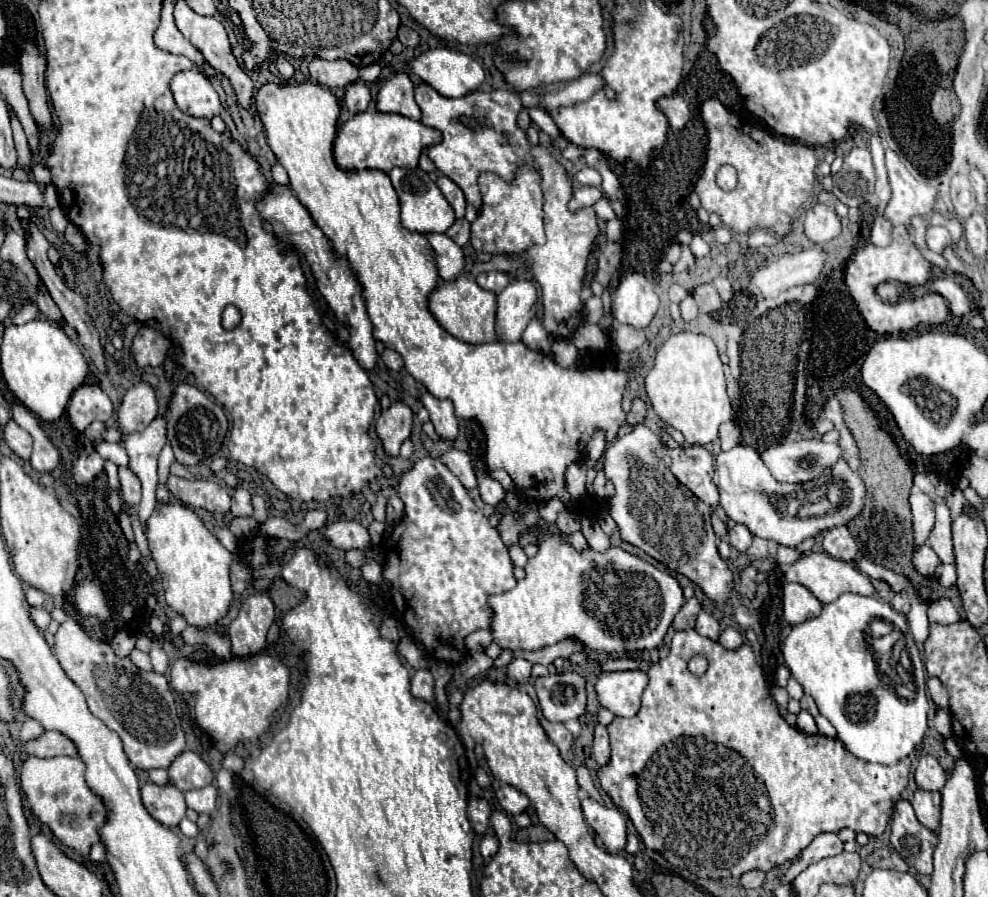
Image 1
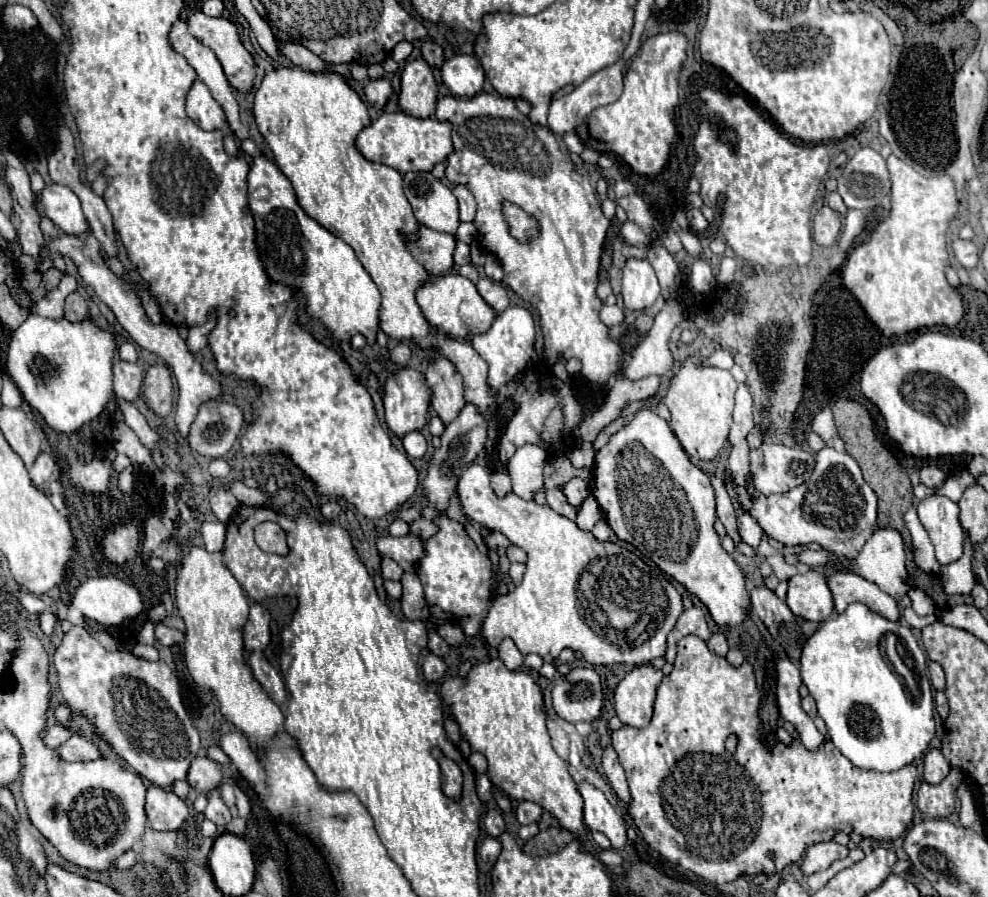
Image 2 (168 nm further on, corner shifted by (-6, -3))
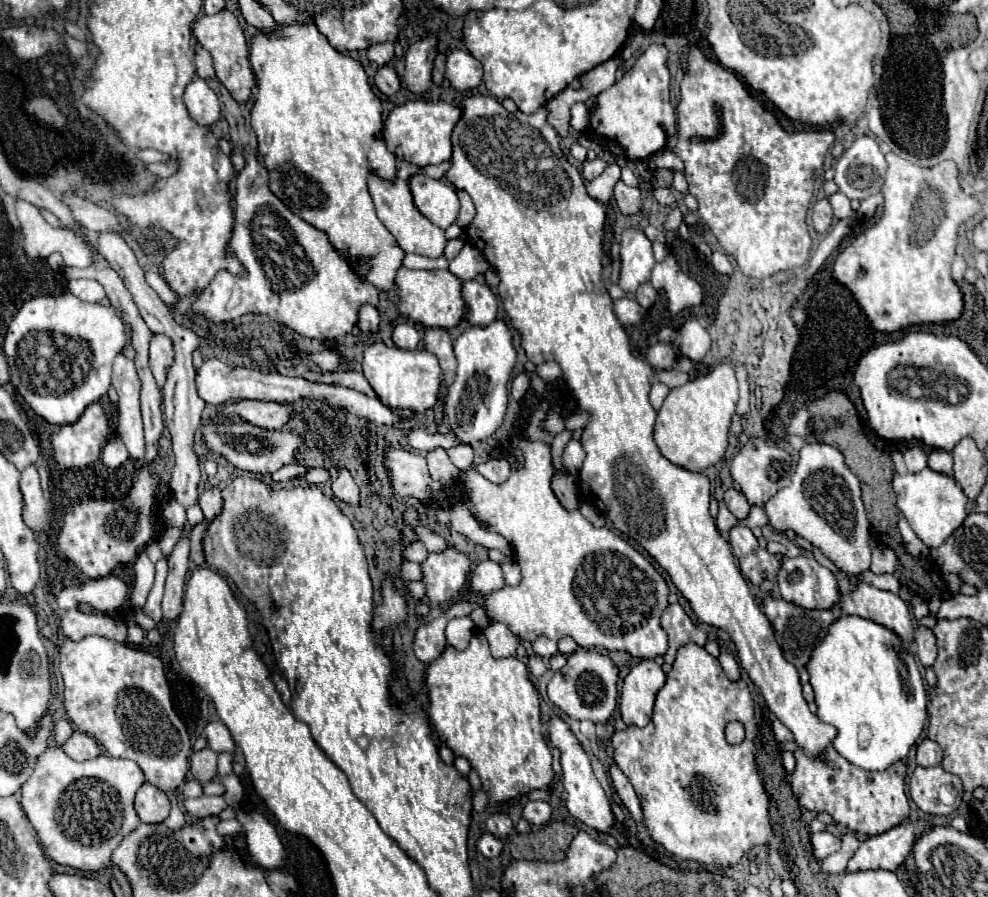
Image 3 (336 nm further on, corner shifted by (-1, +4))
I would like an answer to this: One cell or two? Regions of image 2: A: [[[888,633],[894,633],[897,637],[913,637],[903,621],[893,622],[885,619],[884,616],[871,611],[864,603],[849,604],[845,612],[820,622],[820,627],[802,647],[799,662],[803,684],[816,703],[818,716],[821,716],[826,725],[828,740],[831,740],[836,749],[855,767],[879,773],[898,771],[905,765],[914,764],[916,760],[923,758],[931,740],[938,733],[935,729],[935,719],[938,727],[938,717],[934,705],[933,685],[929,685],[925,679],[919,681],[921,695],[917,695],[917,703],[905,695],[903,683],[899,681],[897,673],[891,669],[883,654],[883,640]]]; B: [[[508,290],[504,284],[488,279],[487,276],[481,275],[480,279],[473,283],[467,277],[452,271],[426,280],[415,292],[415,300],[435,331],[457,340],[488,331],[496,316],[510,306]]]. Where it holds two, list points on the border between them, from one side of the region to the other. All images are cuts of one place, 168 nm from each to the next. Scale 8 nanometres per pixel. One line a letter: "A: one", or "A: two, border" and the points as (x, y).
A: one
B: two, border (476, 283), (475, 288), (478, 294), (496, 315)

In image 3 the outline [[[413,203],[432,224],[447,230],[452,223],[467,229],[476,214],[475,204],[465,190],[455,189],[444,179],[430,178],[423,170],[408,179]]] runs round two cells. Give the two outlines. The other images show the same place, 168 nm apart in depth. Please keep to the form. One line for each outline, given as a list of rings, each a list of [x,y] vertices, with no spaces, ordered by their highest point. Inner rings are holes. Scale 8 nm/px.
[[[421,170],[409,176],[408,186],[414,206],[432,224],[446,231],[455,223],[460,204],[457,189],[453,184],[445,182],[444,179],[430,178]]]
[[[457,189],[457,195],[459,199],[460,209],[456,218],[455,224],[458,224],[460,228],[467,229],[474,215],[476,214],[475,204],[470,194],[465,190]]]

